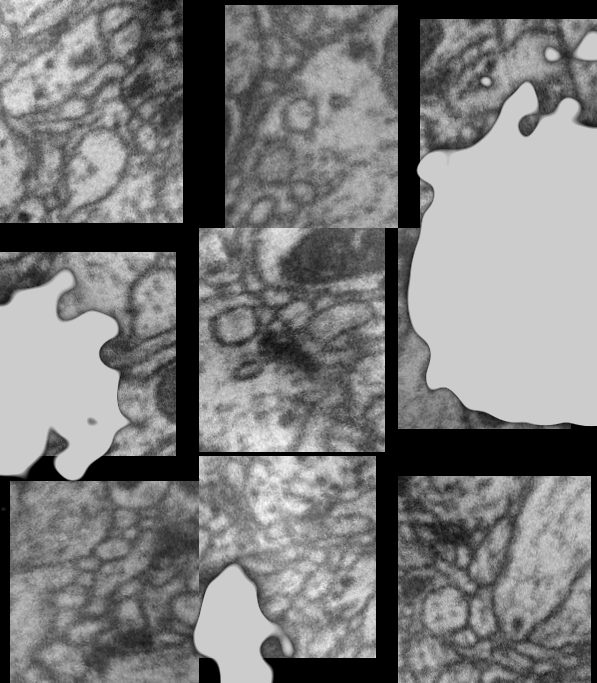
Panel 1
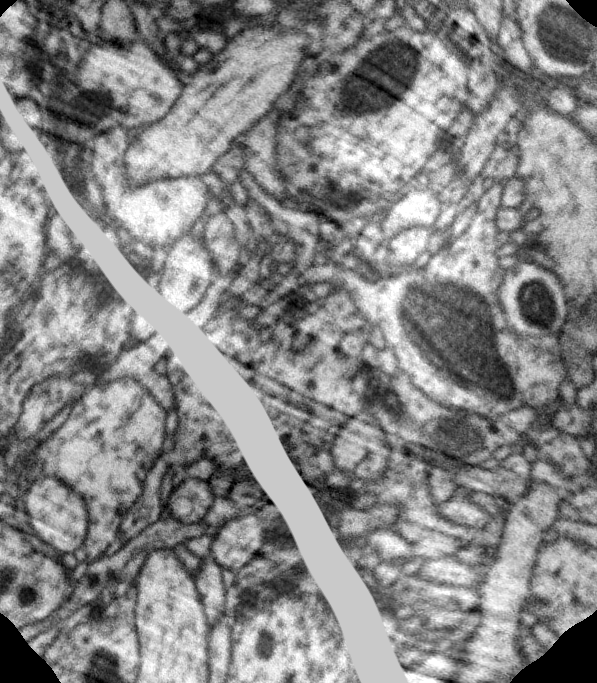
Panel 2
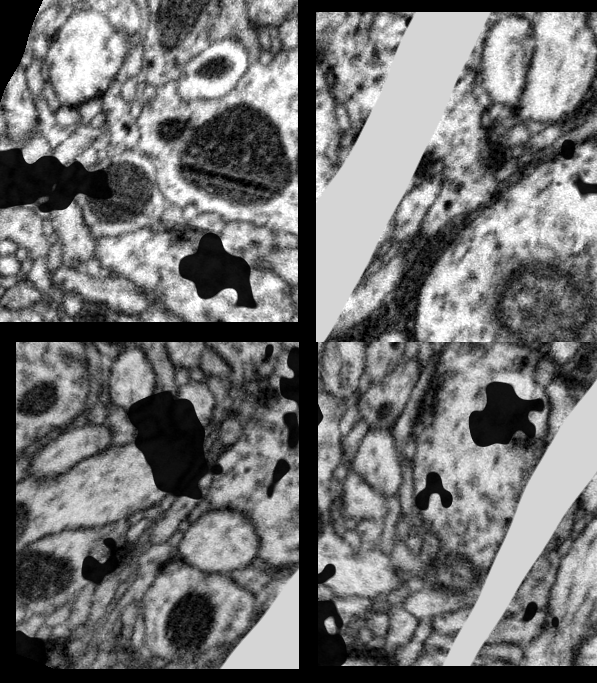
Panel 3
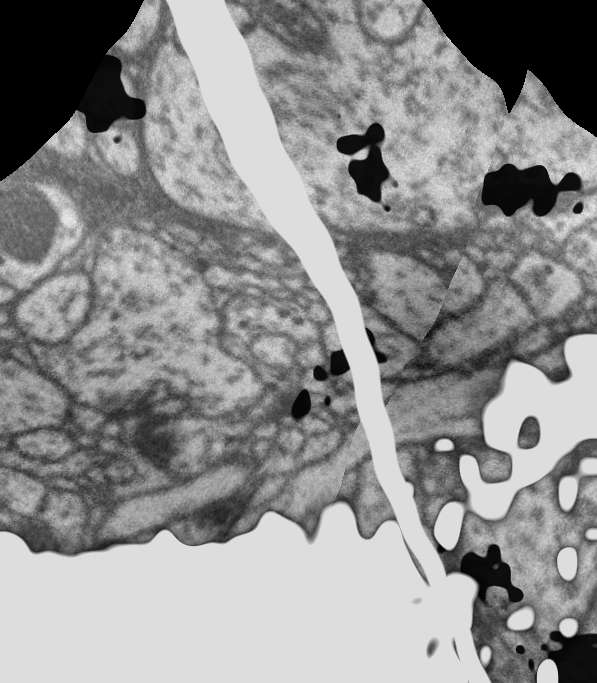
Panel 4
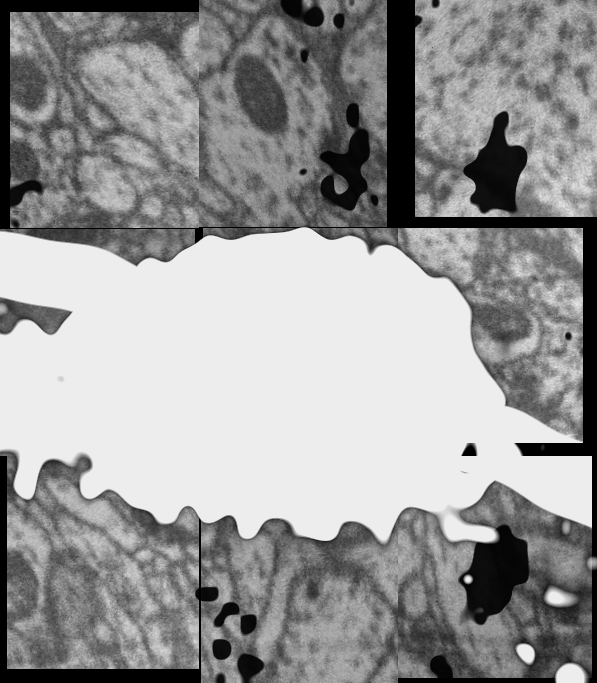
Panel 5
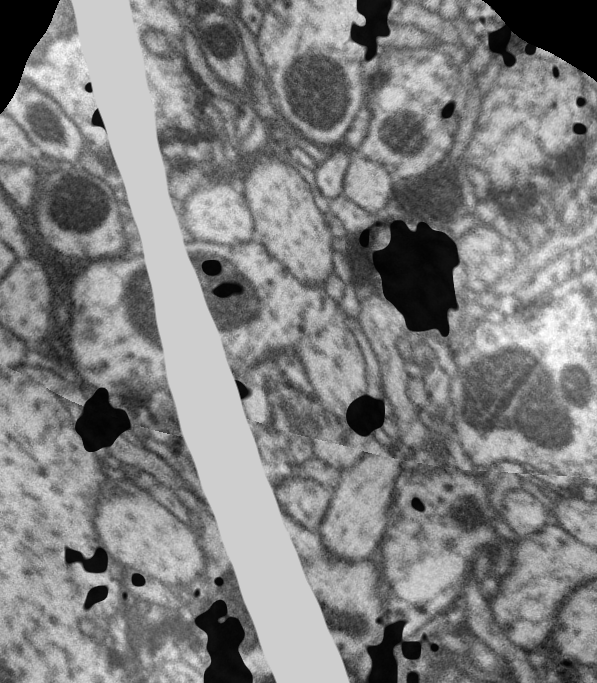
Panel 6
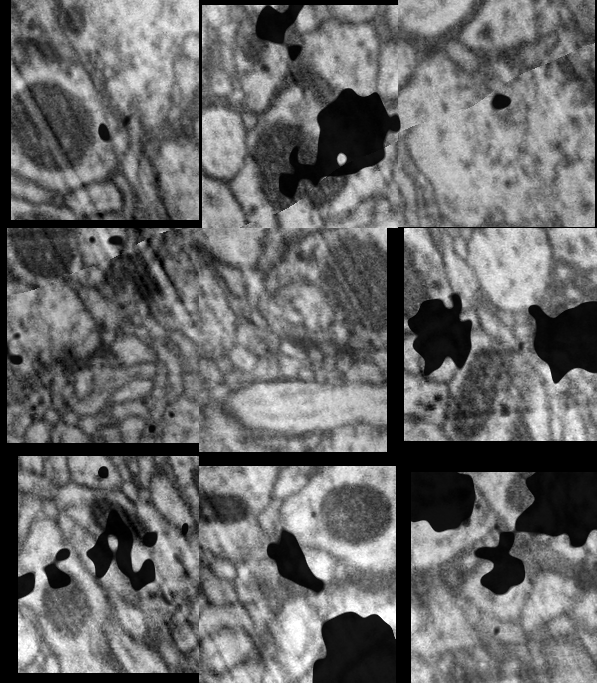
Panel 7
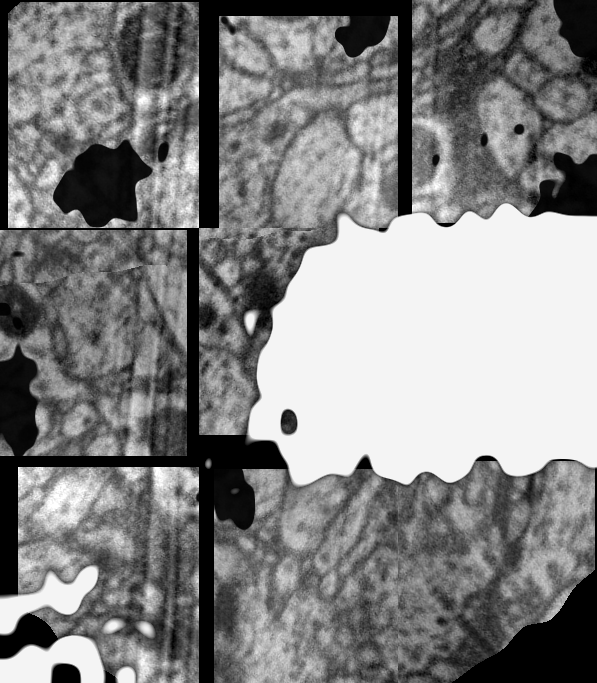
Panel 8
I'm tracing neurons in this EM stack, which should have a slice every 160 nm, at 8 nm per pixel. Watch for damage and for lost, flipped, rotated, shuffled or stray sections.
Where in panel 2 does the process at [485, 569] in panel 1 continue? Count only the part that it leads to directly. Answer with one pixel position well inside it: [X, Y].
[219, 641]

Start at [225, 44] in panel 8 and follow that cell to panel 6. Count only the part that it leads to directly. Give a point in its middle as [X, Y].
[329, 177]

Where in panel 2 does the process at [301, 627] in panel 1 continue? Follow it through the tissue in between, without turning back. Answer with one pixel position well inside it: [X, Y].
[302, 226]

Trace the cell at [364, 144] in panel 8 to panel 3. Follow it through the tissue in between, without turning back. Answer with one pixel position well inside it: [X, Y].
[220, 541]

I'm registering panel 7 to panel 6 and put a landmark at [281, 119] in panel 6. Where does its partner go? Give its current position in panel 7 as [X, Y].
[98, 106]

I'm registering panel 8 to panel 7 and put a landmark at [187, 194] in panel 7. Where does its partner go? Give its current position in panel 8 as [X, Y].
[324, 119]

